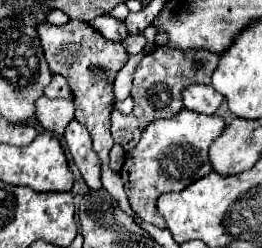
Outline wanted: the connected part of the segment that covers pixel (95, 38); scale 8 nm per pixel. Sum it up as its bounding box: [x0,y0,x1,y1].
[38,20,134,218]

